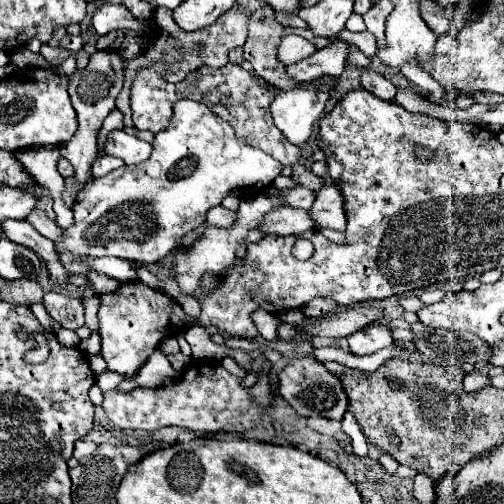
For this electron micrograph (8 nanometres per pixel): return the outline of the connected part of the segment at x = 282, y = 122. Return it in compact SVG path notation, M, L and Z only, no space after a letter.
M294 88L290 92L280 92L274 98L270 112L276 128L280 128L286 140L302 148L312 136L316 122L322 118L326 102L326 92L316 92L314 88Z

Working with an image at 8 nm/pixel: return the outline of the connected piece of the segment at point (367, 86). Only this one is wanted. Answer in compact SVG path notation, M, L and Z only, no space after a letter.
M370 68L362 72L360 76L360 84L364 90L372 92L374 96L378 98L384 98L384 100L394 100L394 94L396 94L396 88L390 80L386 80L382 74L378 72L372 72Z

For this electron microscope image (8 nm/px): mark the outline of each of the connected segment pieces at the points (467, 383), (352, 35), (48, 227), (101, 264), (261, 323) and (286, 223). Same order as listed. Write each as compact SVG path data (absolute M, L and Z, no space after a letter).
M470 372L464 376L464 390L466 392L478 392L484 386L488 386L488 376L484 372Z
M343 29L340 34L330 36L329 39L340 39L348 43L351 43L359 48L367 57L373 57L376 55L377 44L376 38L369 31L361 33L351 32Z
M32 210L32 214L26 218L42 236L46 236L46 238L50 238L54 244L56 242L60 242L60 234L62 234L62 230L60 230L60 226L56 224L56 222L52 222L52 220L48 220L42 212L38 212L38 210Z
M86 258L86 264L96 270L106 274L108 278L114 278L118 282L124 280L138 280L136 276L136 268L128 262L128 260L120 260L120 258Z
M258 310L254 312L254 324L258 326L258 332L262 338L274 342L278 340L278 324L280 324L280 318L276 314L270 314L270 312L264 312L264 310Z
M280 206L278 210L272 210L266 214L264 224L260 226L262 234L302 234L306 230L316 228L316 222L312 222L312 216L308 210L294 210L292 206Z

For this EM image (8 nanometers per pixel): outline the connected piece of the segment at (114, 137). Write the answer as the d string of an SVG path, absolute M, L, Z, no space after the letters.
M112 130L106 140L106 154L122 158L126 164L140 164L152 154L152 144L124 132L124 130Z

